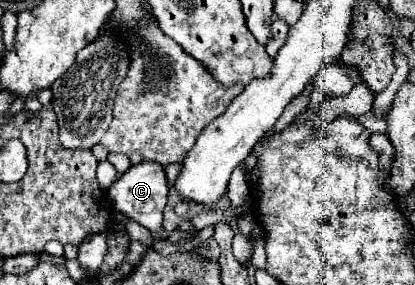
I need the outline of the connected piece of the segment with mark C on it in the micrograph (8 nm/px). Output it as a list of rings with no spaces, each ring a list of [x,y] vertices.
[[[142,162],[136,166],[130,166],[126,174],[122,174],[112,188],[108,190],[108,198],[112,200],[114,208],[128,218],[140,222],[146,226],[150,232],[160,232],[162,228],[162,210],[168,202],[168,178],[164,172],[164,166],[158,162]]]

